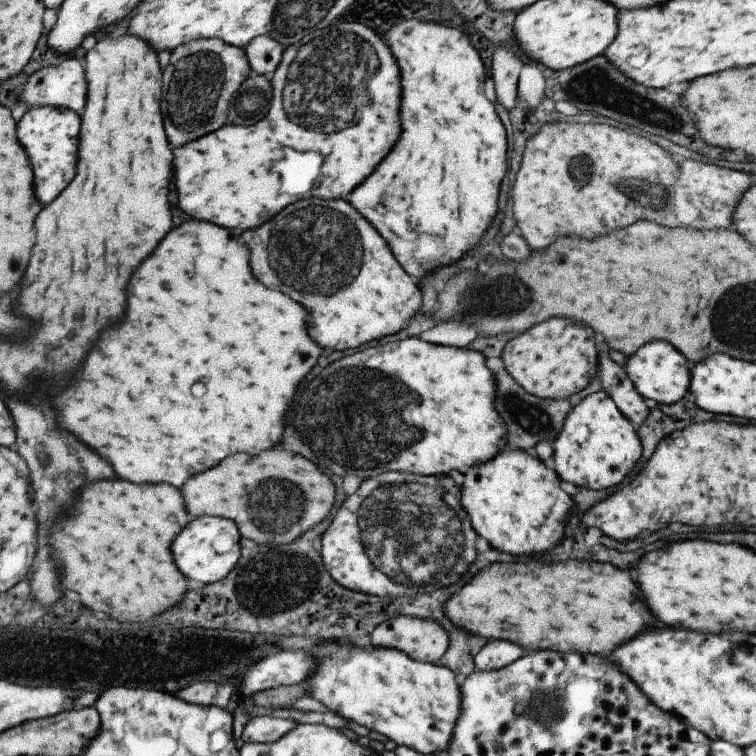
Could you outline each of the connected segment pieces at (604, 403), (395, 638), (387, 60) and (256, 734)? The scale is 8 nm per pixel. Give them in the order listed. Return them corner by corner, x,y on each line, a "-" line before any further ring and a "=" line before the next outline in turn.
603,390
593,392
571,407
552,442
551,463
557,476
576,487
605,490
621,483
641,458
636,430
=
407,615
394,616
378,624
371,632
371,644
373,646
389,646
393,650
399,650
401,654
407,654
411,660
438,664
439,658
447,649
449,641
446,629
439,626
435,620
427,620
=
349,22
349,30
347,30
347,26
337,28
337,26
328,25
323,30
312,30
311,36
305,36
303,40
290,45
284,47
277,68
269,76
272,97
263,120
259,120
253,126
237,126
228,122
219,130
215,130
207,136
200,136
173,150
173,186
177,192
177,204
187,216
191,216
195,220
219,224
221,228
227,228
227,230
233,230
233,228
247,230
247,228
257,228
259,224
269,220
273,214
277,214
281,208
285,208
287,204
291,204
295,200
301,200
301,198
313,198
313,196
315,198
345,198
359,182
363,182
363,178
373,170
373,166
389,152
389,148
397,140
397,136
399,136
399,118
397,118
399,70
397,70
397,64
395,64
391,52
387,50
387,46
379,40
379,36
373,30
369,30
367,26
357,24
357,22
=
255,716
247,720
242,728
240,738
247,744
271,743
277,738
281,738
285,732
293,730
297,726
297,722
293,720
285,720
278,716

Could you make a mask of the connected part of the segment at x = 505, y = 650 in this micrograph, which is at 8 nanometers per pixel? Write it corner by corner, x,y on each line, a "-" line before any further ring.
490,640
485,646
481,646
472,661
474,670
492,671
506,667
523,655
517,644
505,640

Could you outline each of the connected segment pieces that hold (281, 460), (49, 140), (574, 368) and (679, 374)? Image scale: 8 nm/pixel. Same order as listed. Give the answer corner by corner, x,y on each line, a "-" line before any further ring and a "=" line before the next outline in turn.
271,448
267,452
259,452
259,456
247,456
235,454
224,458
209,470
201,474
189,476
187,482
181,486
181,495
185,502
185,509
191,518
202,516
221,517
232,520
241,537
253,540
257,544
266,544
273,540
277,534
283,544
297,540
304,532
319,524
323,518
331,514
334,508
335,488
327,480
325,474
321,474
313,464
297,454
285,452
281,448
=
31,106
16,121
17,140
23,146
27,160
31,164
33,196
41,206
49,204
67,186
67,182
71,182
75,174
73,170
79,118
75,116
75,112
65,110
49,106
=
551,318
508,339
501,350
507,374
529,394
540,399
569,399
597,376
591,328
577,326
573,320
=
651,340
635,350
635,354
627,357
625,364
627,378
631,380
633,388
643,399
651,398
657,405
675,404
681,400
681,396
689,390
691,380
691,365
684,356
675,350
668,342

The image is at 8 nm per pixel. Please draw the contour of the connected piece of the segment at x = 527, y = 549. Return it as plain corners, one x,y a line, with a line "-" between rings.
503,447
489,462
475,464
467,472
462,473
463,484
457,486
459,504
467,514
473,530
489,542
491,548
497,548
501,552
509,554
533,554
533,552
543,552
555,546
561,540
563,534
563,522
567,520
569,510
573,508
573,502
569,500
569,495
559,488
559,478
551,468
543,468
543,462
539,459
527,455
523,450
509,449

